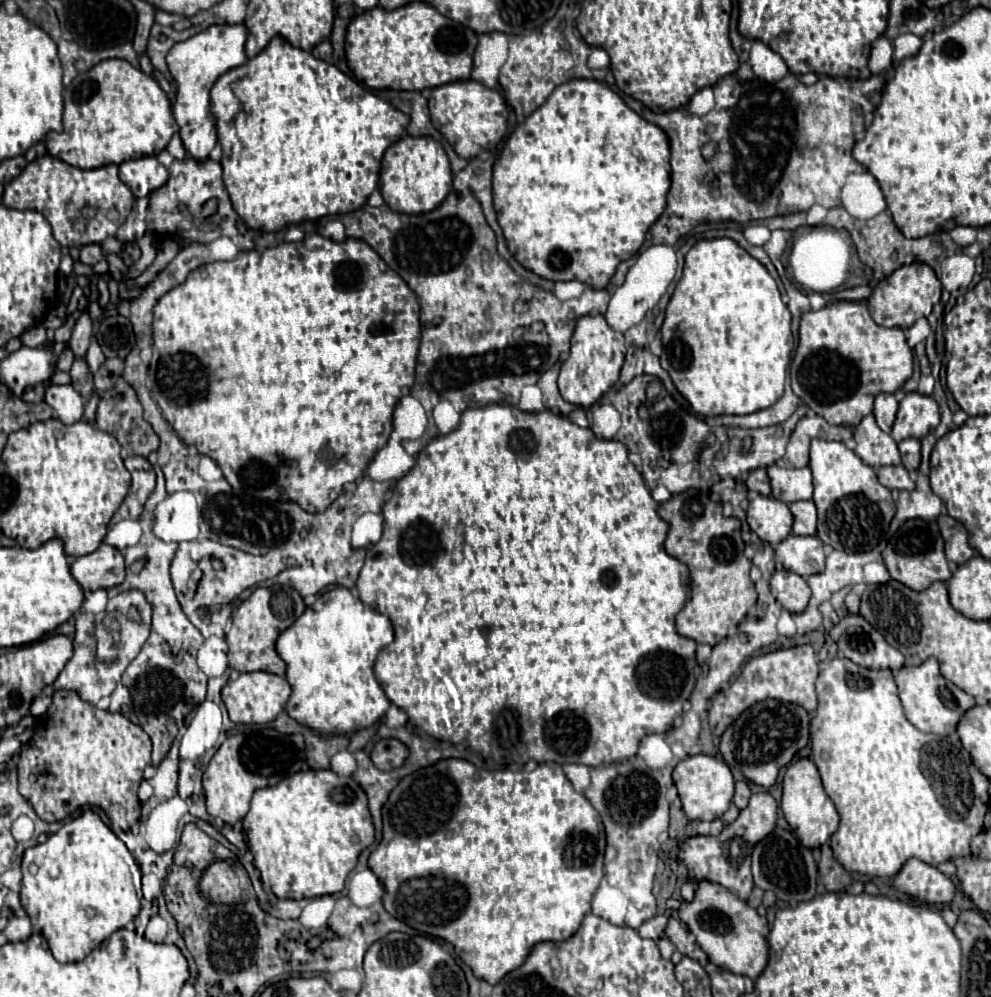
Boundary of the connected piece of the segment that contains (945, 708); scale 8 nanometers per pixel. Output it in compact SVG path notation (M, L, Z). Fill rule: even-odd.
M928 657L922 665L918 667L902 667L896 675L894 681L898 685L900 701L906 713L906 719L920 731L924 733L936 733L936 735L950 735L956 731L956 725L960 717L974 707L974 697L964 693L962 689L948 685L946 679L938 671L938 661L934 657Z

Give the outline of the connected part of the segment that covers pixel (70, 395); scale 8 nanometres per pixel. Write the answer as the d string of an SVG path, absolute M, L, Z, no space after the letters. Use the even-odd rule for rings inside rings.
M50 385L46 389L44 401L56 411L56 417L70 425L82 419L84 415L84 401L72 385Z

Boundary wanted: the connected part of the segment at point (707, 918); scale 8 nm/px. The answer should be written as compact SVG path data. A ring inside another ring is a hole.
M708 879L698 881L694 899L684 901L678 913L680 919L688 925L688 931L696 937L700 949L714 965L736 975L746 975L750 979L756 979L764 971L768 961L768 921L766 917L760 917L758 911L746 901L732 895L726 887Z

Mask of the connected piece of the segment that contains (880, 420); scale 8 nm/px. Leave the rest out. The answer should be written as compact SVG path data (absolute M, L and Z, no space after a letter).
M880 393L880 395L874 399L874 417L876 417L878 427L880 427L884 433L890 433L892 423L894 423L894 419L896 419L896 411L898 411L898 401L894 399L894 395L890 395L890 393Z

